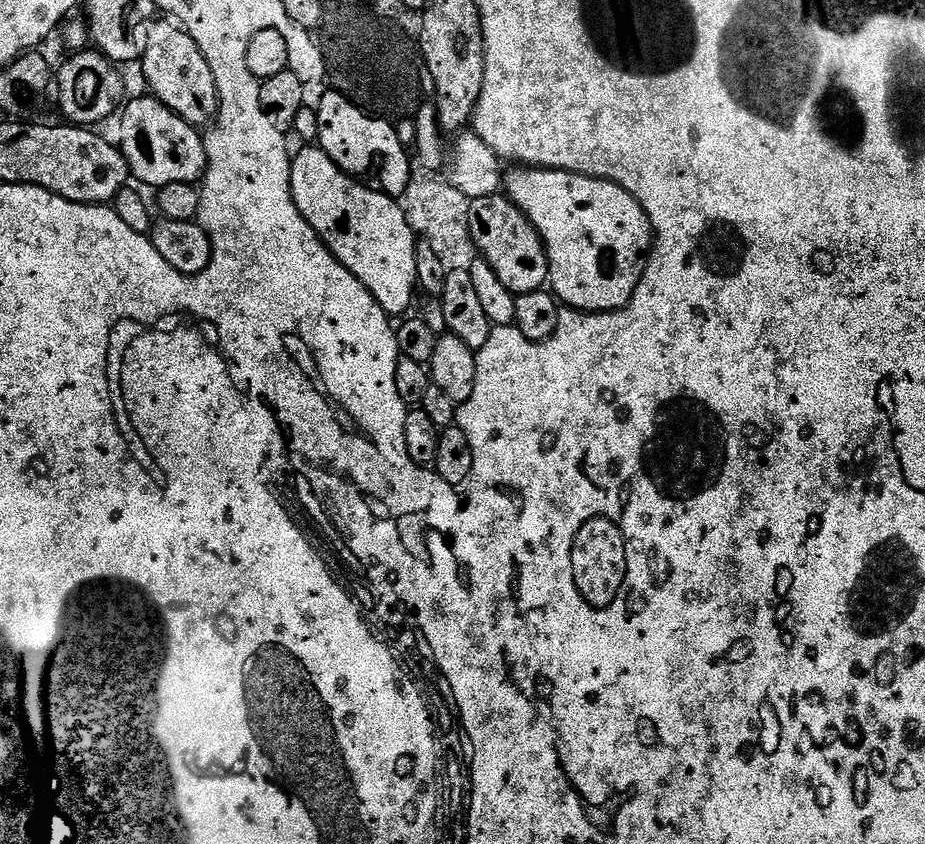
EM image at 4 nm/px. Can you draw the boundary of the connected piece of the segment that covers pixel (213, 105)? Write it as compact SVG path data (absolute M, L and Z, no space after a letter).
M168 18L152 23L148 28L142 67L147 91L178 114L178 118L197 130L203 129L203 124L211 125L215 121L216 113L220 111L220 99L214 74L210 74L210 66L206 66L206 58L202 50L198 50L194 38L190 38L179 23Z

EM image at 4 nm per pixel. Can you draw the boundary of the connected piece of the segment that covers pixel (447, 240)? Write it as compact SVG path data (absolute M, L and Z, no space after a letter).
M419 166L413 167L412 182L410 185L410 196L413 200L406 204L408 213L408 221L413 232L423 243L430 246L430 250L434 250L434 254L438 254L439 260L442 261L442 266L447 272L454 270L469 270L472 264L477 260L478 253L476 251L476 243L472 240L470 230L470 222L468 221L468 204L465 196L455 188L447 179L439 180L440 176L428 172L426 169Z

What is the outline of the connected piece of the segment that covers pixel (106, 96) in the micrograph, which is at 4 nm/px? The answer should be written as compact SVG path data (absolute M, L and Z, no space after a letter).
M95 50L77 52L69 57L54 76L54 96L60 99L60 112L64 115L61 117L73 126L100 126L96 124L110 119L115 112L117 115L125 99L124 84L116 73L119 72L117 65Z

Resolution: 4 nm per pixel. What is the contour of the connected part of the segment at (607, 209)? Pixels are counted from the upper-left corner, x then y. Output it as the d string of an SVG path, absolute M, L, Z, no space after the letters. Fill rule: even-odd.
M516 166L513 169L506 176L506 195L524 211L528 221L544 239L544 249L548 252L550 288L557 301L577 312L623 310L632 301L654 243L652 223L640 203L622 190L622 186L596 176L583 176L553 168Z

